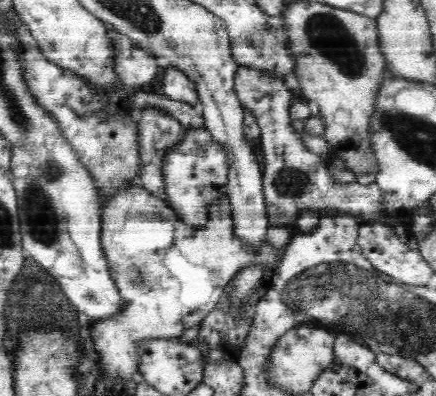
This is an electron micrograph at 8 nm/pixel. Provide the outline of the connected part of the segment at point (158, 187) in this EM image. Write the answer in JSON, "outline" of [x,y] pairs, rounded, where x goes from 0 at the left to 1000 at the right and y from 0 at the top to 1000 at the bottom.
{"outline":[[[344,273],[326,283],[323,308],[323,386],[326,429],[323,470],[344,495],[369,505],[381,520],[394,523],[394,503],[385,492],[385,452],[376,437],[381,399],[390,384],[406,379],[427,354],[431,331],[404,303],[394,303],[385,290],[365,283],[358,273]]]}

